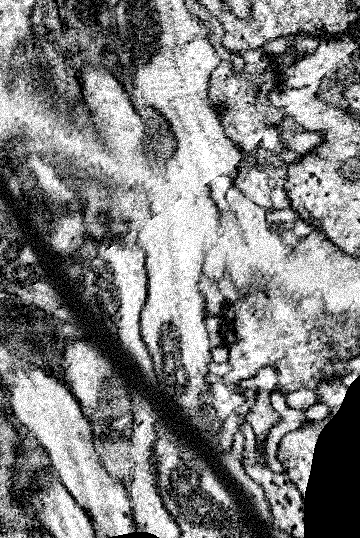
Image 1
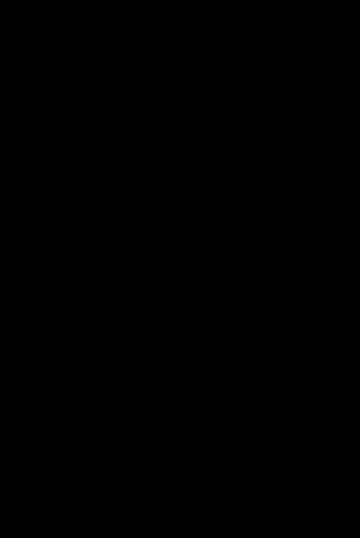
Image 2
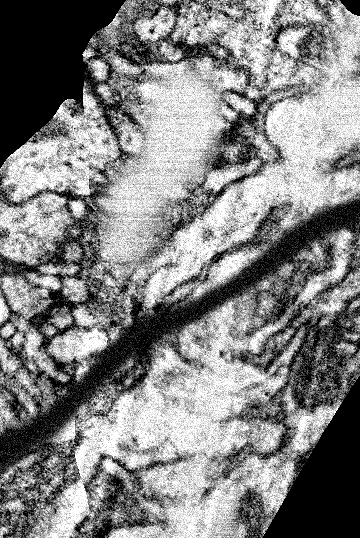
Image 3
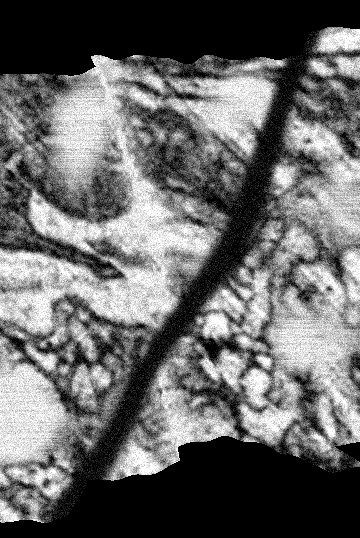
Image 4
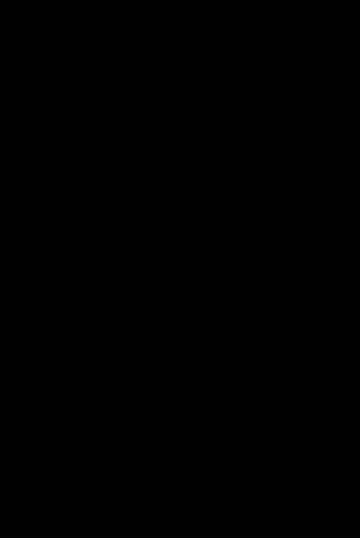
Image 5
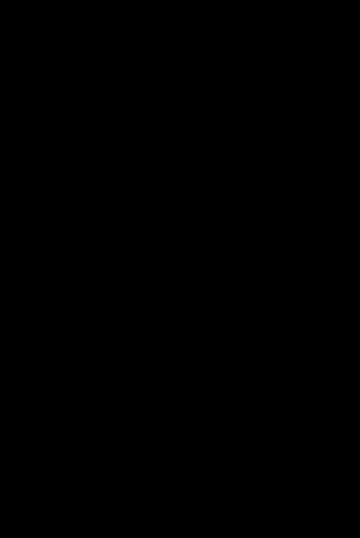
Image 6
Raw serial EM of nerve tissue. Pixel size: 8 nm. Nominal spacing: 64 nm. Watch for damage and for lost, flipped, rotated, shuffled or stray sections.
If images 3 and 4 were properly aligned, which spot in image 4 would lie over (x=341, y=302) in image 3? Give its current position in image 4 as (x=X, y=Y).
(x=145, y=71)

